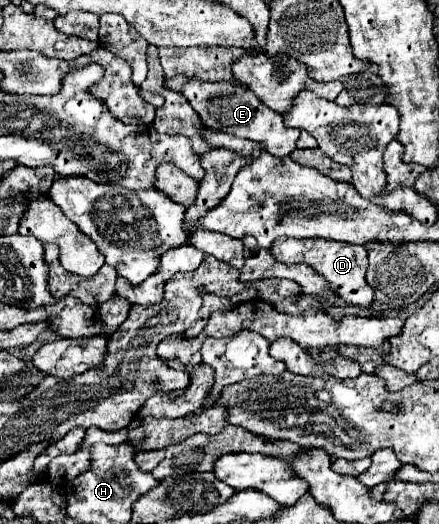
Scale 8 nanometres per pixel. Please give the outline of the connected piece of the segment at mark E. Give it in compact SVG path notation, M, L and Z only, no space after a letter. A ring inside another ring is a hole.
M172 79L172 81L166 81L166 87L180 91L190 101L194 111L200 115L202 123L210 129L258 141L264 151L268 151L270 155L276 155L276 157L286 157L296 149L300 129L284 127L282 117L276 111L272 111L270 107L266 107L246 87L238 87L232 83L200 83L194 79ZM236 89L240 89L240 91L236 93Z

